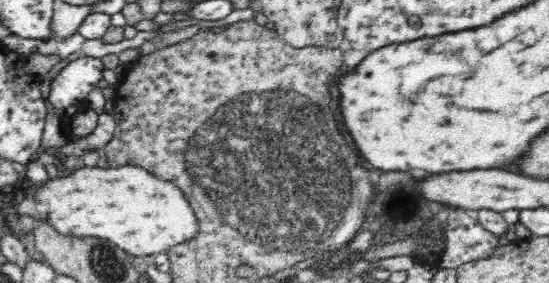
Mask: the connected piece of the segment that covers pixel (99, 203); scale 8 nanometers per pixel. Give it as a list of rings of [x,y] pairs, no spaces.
[[[140,166],[80,168],[66,178],[42,184],[34,196],[46,221],[60,234],[104,238],[134,257],[166,253],[182,240],[196,238],[200,232],[184,192]]]

